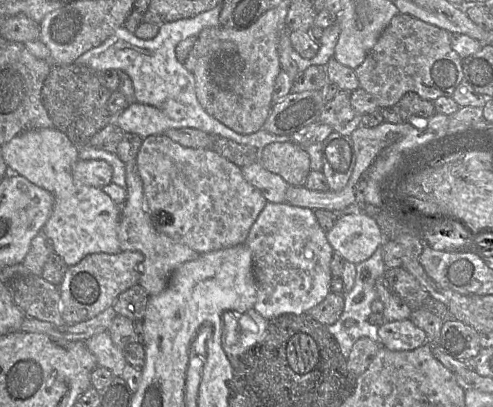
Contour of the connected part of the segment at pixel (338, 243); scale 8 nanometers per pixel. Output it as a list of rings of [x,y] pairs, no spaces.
[[[366,213],[339,217],[326,234],[334,253],[354,265],[368,260],[384,243],[376,220]]]

